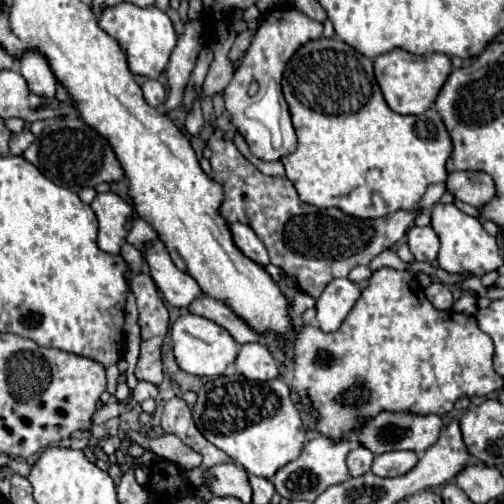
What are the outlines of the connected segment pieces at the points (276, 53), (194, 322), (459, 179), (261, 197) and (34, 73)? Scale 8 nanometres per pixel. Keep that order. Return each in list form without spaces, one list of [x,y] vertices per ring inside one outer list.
[[[277,8],[277,10],[271,10],[263,20],[265,20],[265,22],[259,26],[259,30],[257,30],[257,34],[255,34],[255,40],[253,40],[251,48],[247,50],[243,62],[239,64],[239,68],[237,68],[237,72],[235,72],[235,76],[233,76],[233,80],[231,80],[231,84],[225,88],[223,98],[225,98],[225,108],[227,108],[229,114],[231,114],[231,122],[233,122],[235,130],[237,130],[239,134],[243,134],[245,142],[249,144],[249,148],[253,148],[253,156],[271,162],[271,160],[281,160],[281,156],[291,154],[291,152],[297,148],[295,130],[293,130],[293,126],[291,126],[291,116],[289,116],[289,130],[283,134],[283,146],[281,146],[279,150],[275,150],[275,148],[271,146],[271,134],[269,134],[269,130],[267,130],[261,122],[251,120],[251,118],[245,116],[245,108],[255,102],[255,96],[251,98],[251,96],[247,94],[249,84],[251,84],[253,80],[257,80],[257,82],[261,84],[261,88],[267,88],[267,84],[269,84],[271,78],[273,78],[273,80],[275,80],[275,78],[281,80],[287,60],[289,60],[289,58],[295,54],[295,50],[297,50],[299,46],[303,46],[307,40],[319,38],[321,32],[323,32],[323,26],[321,26],[321,22],[315,22],[315,20],[307,18],[303,12],[299,12],[299,10],[295,10],[295,8],[293,8],[293,10],[291,10],[291,8]]]
[[[191,312],[181,314],[175,320],[175,324],[171,326],[171,340],[173,340],[173,354],[179,368],[193,376],[205,376],[205,378],[221,376],[225,368],[235,362],[239,352],[237,342],[231,338],[231,334],[225,328]]]
[[[469,170],[451,172],[447,178],[447,192],[475,208],[483,208],[497,194],[495,182],[489,174]]]
[[[215,130],[207,142],[211,148],[211,178],[223,186],[223,202],[219,214],[227,222],[241,222],[253,228],[259,240],[269,252],[271,264],[279,266],[297,288],[313,298],[319,298],[325,286],[333,278],[345,278],[351,268],[369,264],[377,254],[397,244],[413,220],[421,214],[421,208],[397,210],[391,216],[363,220],[343,214],[331,216],[327,210],[303,204],[289,178],[265,176],[253,164],[249,164],[233,142],[223,138],[223,130]]]
[[[27,50],[23,52],[23,56],[19,58],[19,72],[25,78],[29,90],[37,96],[55,96],[55,86],[57,86],[57,78],[45,58],[45,54],[41,54],[39,50]]]

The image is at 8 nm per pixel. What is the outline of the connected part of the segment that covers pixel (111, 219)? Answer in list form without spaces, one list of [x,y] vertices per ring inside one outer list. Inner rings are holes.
[[[113,192],[97,194],[91,208],[99,222],[97,246],[107,254],[119,254],[133,218],[133,206]]]

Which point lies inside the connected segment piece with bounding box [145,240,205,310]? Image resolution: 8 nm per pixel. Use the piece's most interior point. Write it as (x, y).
(178, 288)

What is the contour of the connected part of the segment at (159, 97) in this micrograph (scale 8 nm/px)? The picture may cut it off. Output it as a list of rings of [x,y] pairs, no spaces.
[[[147,80],[147,82],[141,86],[141,90],[143,90],[145,100],[147,100],[153,108],[163,108],[163,104],[165,104],[165,88],[163,88],[163,84],[161,84],[159,80]]]

